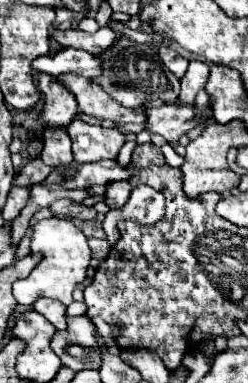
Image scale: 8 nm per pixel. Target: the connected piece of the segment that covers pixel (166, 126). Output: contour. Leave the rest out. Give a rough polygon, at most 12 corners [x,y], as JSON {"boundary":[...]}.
{"boundary":[[193,106],[145,110],[145,130],[137,144],[149,144],[159,134],[177,142],[199,122],[211,120],[207,112],[195,120]]}

